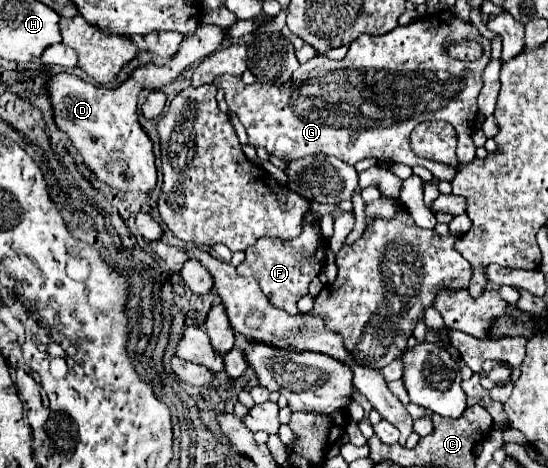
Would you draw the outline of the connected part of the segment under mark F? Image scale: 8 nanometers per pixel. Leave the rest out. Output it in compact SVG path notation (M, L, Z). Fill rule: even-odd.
M307 212L303 218L303 230L293 240L283 238L259 238L253 246L245 250L245 260L237 266L237 274L241 276L253 276L261 290L267 294L271 304L277 308L283 308L289 314L297 314L297 300L307 294L309 282L313 276L317 276L325 264L327 258L327 240L321 234L321 228L317 224L317 216L313 212Z

